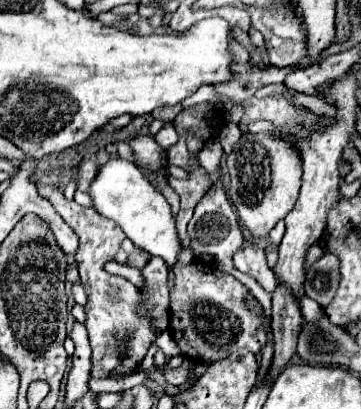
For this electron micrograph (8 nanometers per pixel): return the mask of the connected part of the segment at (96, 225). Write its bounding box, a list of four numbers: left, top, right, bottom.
[40,186,162,378]

